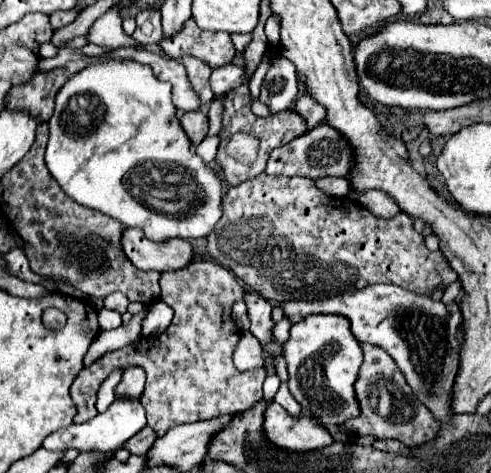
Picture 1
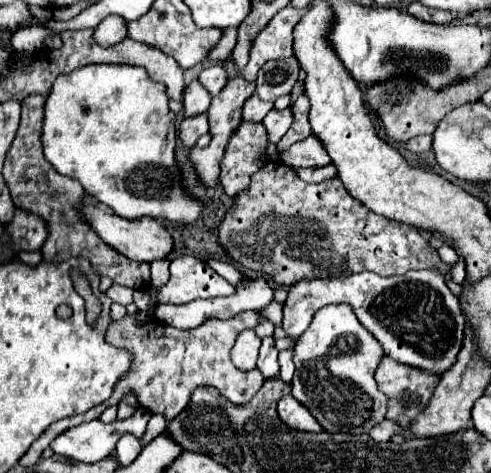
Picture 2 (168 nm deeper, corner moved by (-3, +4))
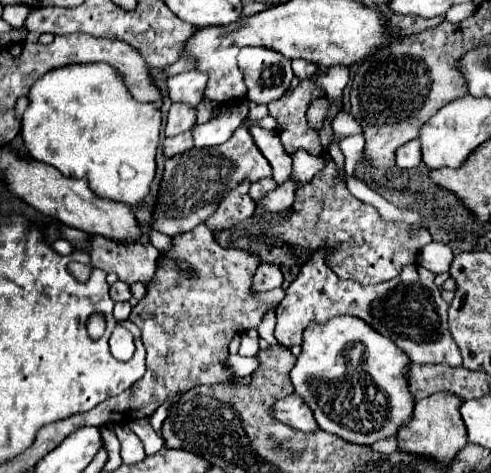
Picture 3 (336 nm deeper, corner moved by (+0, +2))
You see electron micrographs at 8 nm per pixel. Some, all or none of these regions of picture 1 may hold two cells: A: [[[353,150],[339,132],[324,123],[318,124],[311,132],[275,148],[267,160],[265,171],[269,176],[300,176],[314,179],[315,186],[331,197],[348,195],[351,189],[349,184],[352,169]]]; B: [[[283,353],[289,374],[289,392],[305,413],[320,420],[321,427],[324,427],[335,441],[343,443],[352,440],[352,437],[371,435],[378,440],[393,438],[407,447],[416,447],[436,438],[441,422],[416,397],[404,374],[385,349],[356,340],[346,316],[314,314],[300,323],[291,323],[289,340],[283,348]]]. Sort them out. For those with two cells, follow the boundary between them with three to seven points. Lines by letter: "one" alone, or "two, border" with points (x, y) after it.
A: two, border (314, 179), (324, 175), (335, 175), (345, 177), (348, 180)
B: two, border (360, 343), (363, 357), (354, 383), (355, 398), (360, 412), (344, 424), (352, 436)

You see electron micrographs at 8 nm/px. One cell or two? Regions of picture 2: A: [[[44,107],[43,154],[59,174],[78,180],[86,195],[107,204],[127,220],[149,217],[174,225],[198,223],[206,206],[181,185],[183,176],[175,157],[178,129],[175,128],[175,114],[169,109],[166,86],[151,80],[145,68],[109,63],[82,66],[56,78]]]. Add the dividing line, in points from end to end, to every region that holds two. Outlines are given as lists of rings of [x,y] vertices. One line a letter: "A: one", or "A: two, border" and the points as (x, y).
A: one

